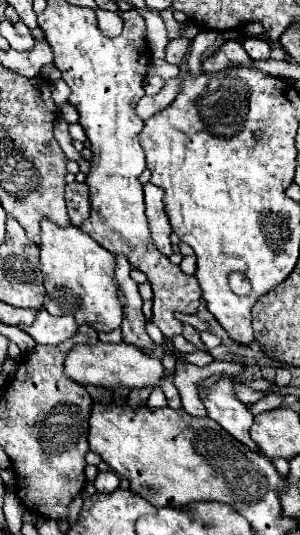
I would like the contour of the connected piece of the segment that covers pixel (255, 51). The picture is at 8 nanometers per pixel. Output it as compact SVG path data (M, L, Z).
M245 38L243 46L247 50L247 54L251 56L251 60L267 60L269 58L269 42L261 40L261 38Z

